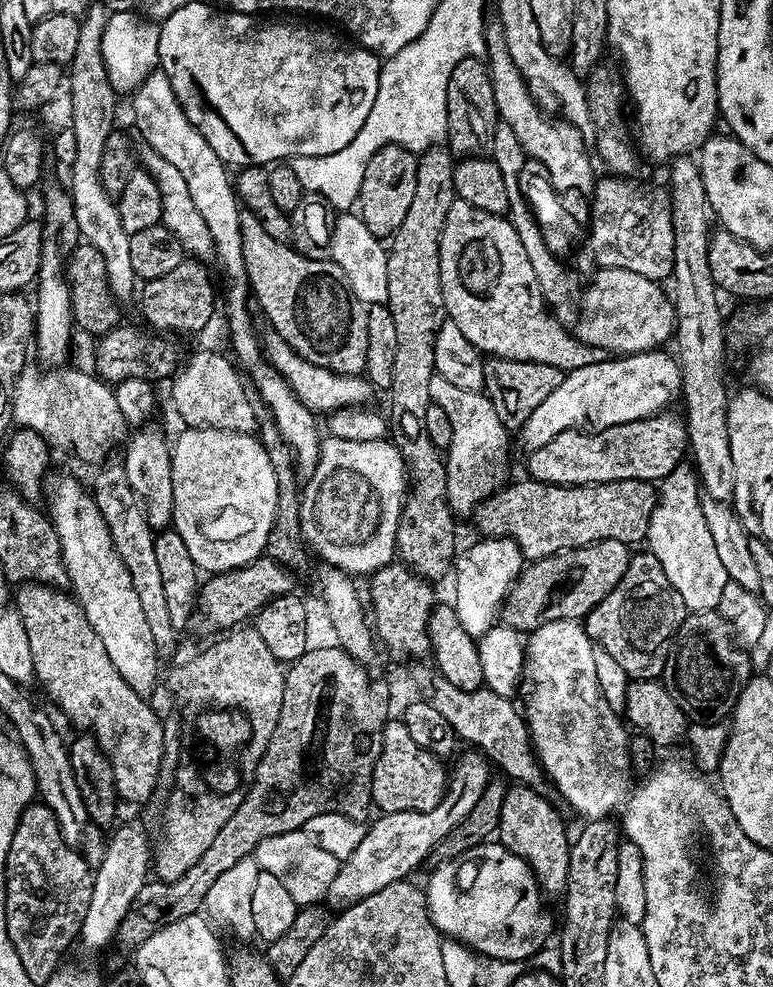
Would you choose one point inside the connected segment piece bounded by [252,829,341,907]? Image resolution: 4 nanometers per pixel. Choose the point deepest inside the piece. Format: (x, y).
(306, 870)

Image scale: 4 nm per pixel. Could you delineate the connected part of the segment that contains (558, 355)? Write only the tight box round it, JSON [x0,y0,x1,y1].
[440,198,609,372]

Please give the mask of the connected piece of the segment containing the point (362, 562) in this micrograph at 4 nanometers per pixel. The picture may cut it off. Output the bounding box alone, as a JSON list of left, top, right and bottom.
[300,436,409,574]

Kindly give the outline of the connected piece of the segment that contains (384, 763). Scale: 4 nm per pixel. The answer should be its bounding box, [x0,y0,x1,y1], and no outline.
[372,719,448,813]

